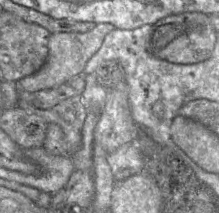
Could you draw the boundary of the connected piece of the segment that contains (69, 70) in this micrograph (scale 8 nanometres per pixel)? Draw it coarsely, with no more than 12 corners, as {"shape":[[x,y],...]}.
{"shape":[[116,27],[50,33],[48,57],[20,90],[55,88],[82,74]]}

